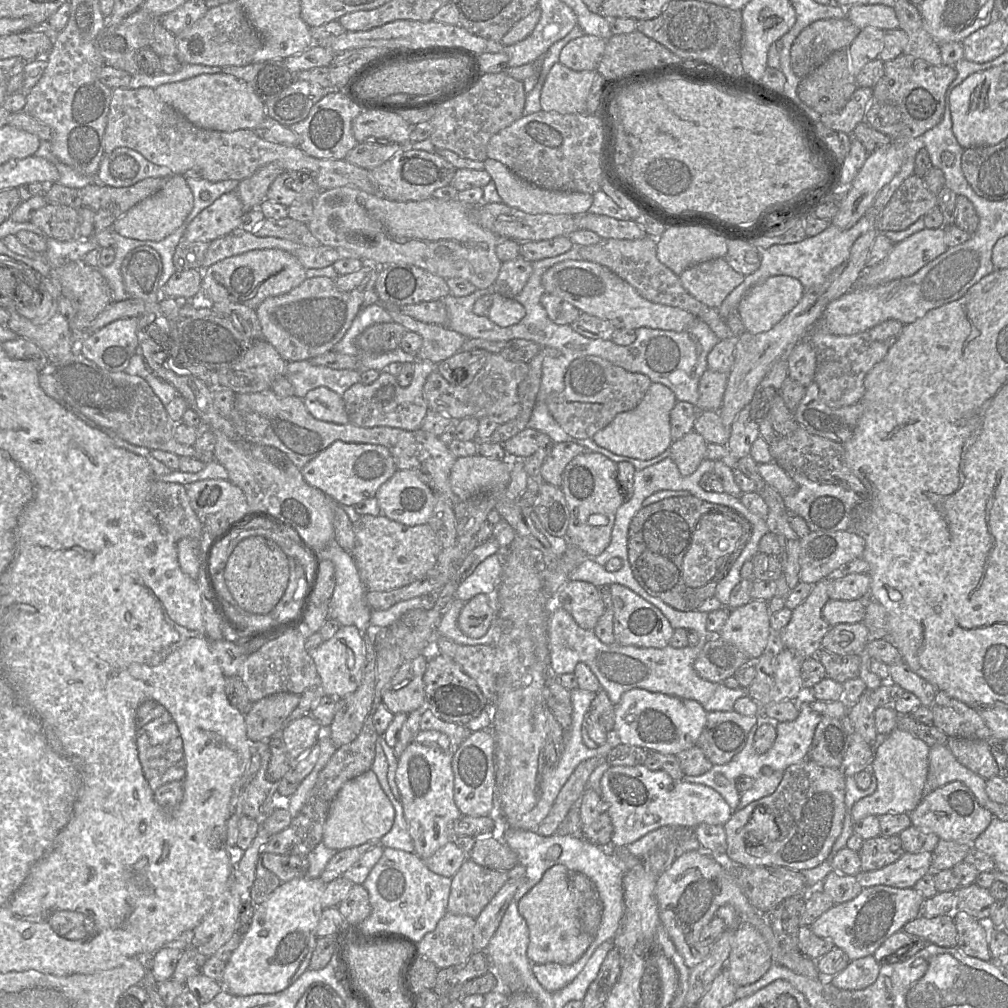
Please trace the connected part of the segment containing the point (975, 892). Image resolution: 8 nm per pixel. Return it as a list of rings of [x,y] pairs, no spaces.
[[[973,883],[965,887],[958,887],[954,893],[956,911],[965,912],[980,922],[988,923],[992,906],[996,901],[989,889]]]

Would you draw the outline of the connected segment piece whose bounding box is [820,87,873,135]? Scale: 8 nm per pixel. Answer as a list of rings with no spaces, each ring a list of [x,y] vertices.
[[[858,87],[842,111],[821,115],[820,122],[829,129],[851,135],[855,127],[865,120],[872,96],[872,88]]]

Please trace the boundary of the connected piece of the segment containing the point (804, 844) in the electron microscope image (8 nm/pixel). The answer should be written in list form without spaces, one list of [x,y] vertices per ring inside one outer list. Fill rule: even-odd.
[[[808,759],[789,766],[771,795],[733,811],[730,819],[723,825],[727,843],[724,861],[746,867],[785,867],[797,871],[812,869],[823,863],[842,831],[846,810],[845,778],[840,769],[820,766]],[[759,805],[764,806],[767,812],[774,816],[779,838],[767,842],[766,848],[758,845],[747,851],[747,838],[750,835],[745,832],[745,825]],[[783,812],[791,814],[792,825],[786,825],[782,821]]]

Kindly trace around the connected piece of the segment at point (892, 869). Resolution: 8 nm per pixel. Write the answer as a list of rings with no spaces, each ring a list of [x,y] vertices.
[[[905,852],[897,861],[873,871],[861,871],[855,877],[862,888],[886,885],[894,888],[913,888],[915,883],[930,873],[932,852]]]

